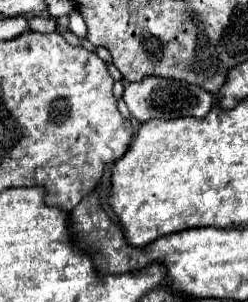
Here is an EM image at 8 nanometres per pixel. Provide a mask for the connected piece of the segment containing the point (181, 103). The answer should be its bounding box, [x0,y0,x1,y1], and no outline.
[122,75,214,123]

